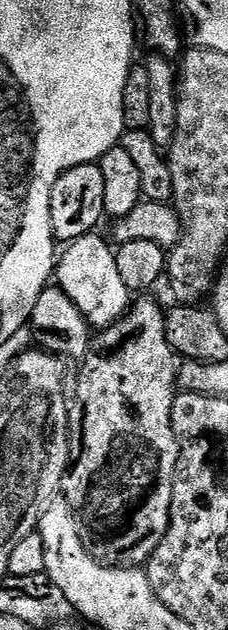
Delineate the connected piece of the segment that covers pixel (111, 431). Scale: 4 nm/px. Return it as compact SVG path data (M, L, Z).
M138 298L131 303L126 315L111 324L109 328L103 328L93 337L92 351L88 353L85 360L81 361L82 373L78 376L78 389L72 392L72 400L76 405L70 409L70 434L78 438L82 432L82 445L77 445L76 455L67 471L64 481L64 499L70 504L74 511L74 519L77 520L79 529L84 533L87 548L100 561L108 564L111 568L142 568L149 560L151 554L160 546L160 542L166 537L166 531L170 525L170 511L172 510L172 490L174 489L174 475L178 465L178 436L174 433L172 412L174 397L179 391L178 369L180 357L174 347L168 342L166 333L166 312L154 300L150 298Z

